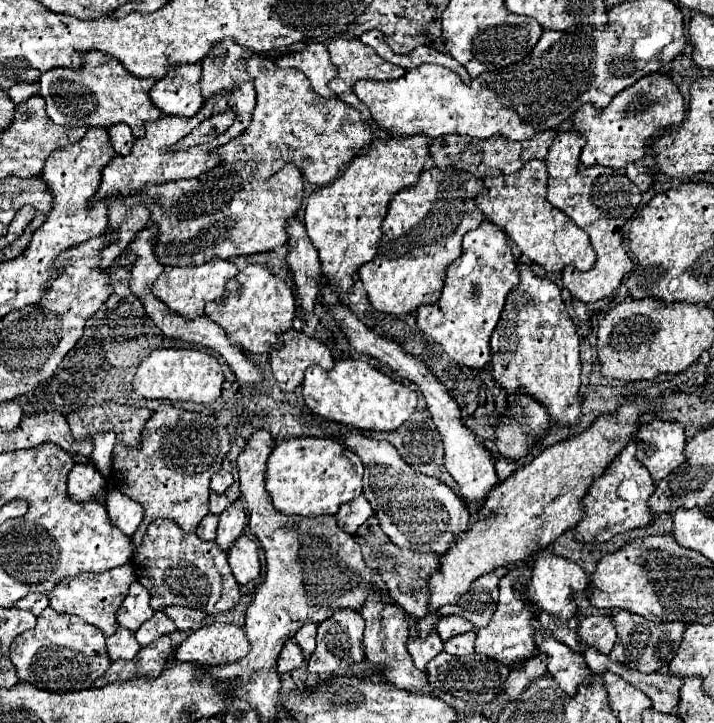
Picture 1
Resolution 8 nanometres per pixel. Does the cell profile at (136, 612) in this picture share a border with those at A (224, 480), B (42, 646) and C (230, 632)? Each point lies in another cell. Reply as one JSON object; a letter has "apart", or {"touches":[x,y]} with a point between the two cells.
{"A":"apart","B":"apart","C":"apart"}

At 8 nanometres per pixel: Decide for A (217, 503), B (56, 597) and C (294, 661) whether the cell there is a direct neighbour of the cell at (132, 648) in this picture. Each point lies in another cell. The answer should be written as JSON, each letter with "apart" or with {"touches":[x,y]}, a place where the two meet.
{"A":"apart","B":{"touches":[114,633]},"C":"apart"}

